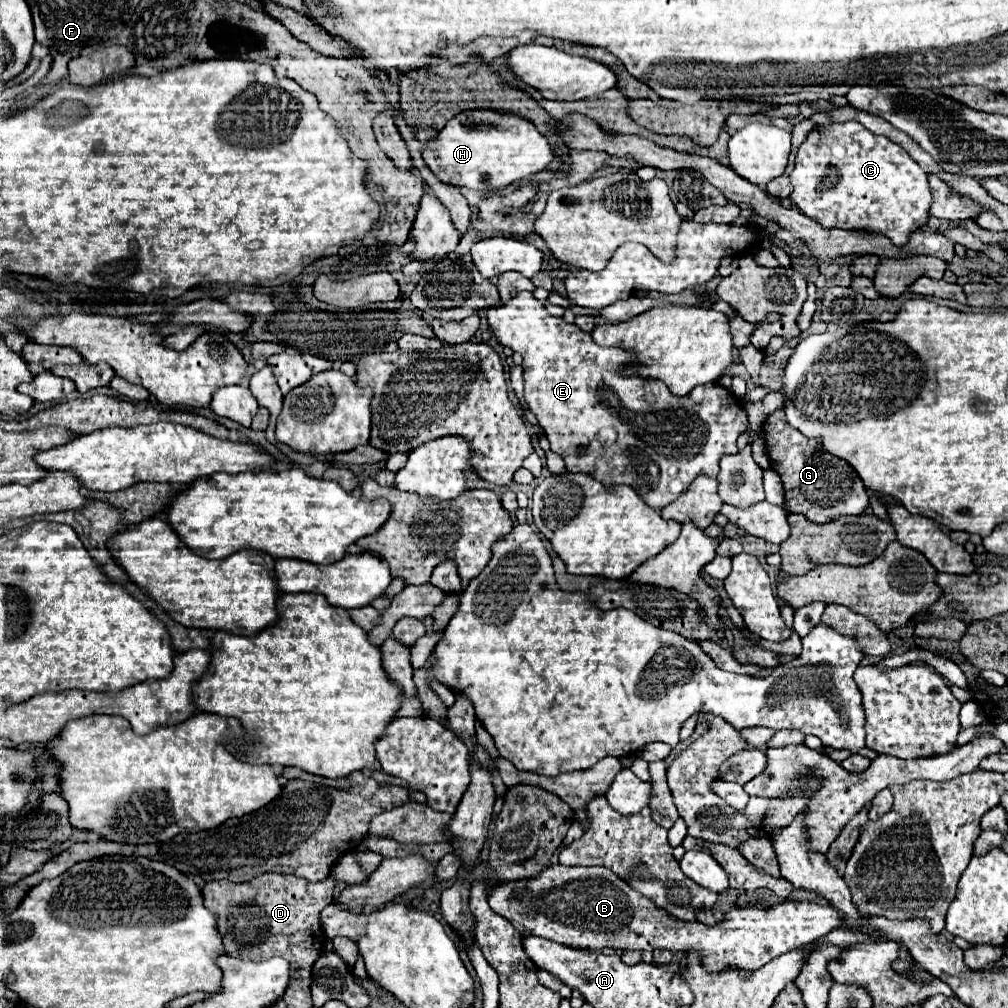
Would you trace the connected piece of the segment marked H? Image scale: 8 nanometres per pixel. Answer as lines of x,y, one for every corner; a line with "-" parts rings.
495,109
457,113
423,149
427,167
445,183
469,189
503,189
513,181
545,171
555,159
549,139
527,119

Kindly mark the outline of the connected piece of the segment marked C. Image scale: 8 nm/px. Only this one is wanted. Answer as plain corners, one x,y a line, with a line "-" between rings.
857,121
815,125
797,151
795,169
791,171
789,179
793,185
789,195
791,201
801,213
817,219
823,227
877,231
887,235
895,245
905,245
909,233
927,223
933,201
927,185
927,173
909,157
909,153
887,137
867,131

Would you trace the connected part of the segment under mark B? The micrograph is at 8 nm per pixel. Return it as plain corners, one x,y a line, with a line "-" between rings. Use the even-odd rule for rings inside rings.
559,863
549,865
533,879
495,885
487,901
489,907
505,917
523,937
537,935
589,951
603,951
605,947
637,951
697,949
709,971
721,971
725,967
763,967
777,955
813,943
813,939
827,935
845,921
843,913
831,905
783,901
771,911
731,909
727,913
729,919
719,925
703,925
699,921
685,923
661,911
643,895
637,895
637,891
605,867
567,867

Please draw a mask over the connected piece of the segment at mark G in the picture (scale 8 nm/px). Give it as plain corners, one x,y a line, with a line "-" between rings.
785,411
771,413
763,423
767,457
771,467
781,475
785,487
785,505
789,513
803,513
809,521
827,523
843,515
861,515
867,507
867,493
861,477
845,459
819,451
821,439
805,437
785,421

